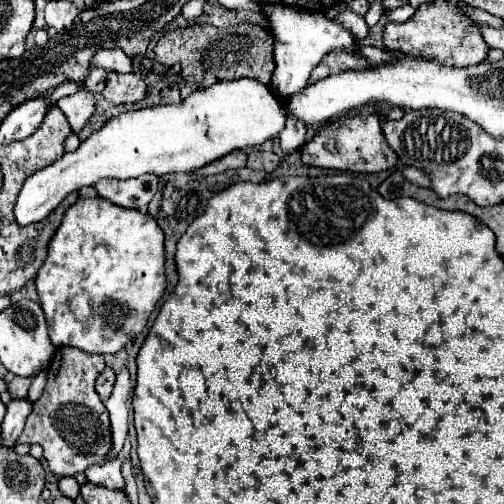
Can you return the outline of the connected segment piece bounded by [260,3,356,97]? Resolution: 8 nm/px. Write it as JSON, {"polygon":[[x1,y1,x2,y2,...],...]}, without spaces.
{"polygon":[[260,5,262,17,268,21,270,33,274,37,274,63,276,69,270,79,270,87,278,97,292,97,294,93,300,93,302,87,308,85,312,69,322,61,326,53,332,49,356,49,352,47,354,35,340,23,326,19,322,13,298,9,298,7,286,7,286,5]]}

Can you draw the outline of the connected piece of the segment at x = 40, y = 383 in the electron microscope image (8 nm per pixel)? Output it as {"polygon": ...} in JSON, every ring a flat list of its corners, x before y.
{"polygon":[[41,372,34,378,27,394,27,397,30,399,31,402,35,402,41,397,44,391,44,387,46,386,46,382,46,372]]}

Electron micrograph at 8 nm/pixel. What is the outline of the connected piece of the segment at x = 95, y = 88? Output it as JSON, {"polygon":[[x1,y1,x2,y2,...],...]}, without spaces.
{"polygon":[[90,65,89,75,86,76,83,85,92,92,101,93,106,83,107,72,105,69]]}

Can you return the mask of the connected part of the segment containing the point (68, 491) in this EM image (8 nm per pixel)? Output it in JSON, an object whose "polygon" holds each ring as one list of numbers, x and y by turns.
{"polygon":[[62,477,62,479,58,481,58,489,60,489,66,497,70,497,70,499,74,499,74,497,80,493,80,485,76,483,74,477]]}

